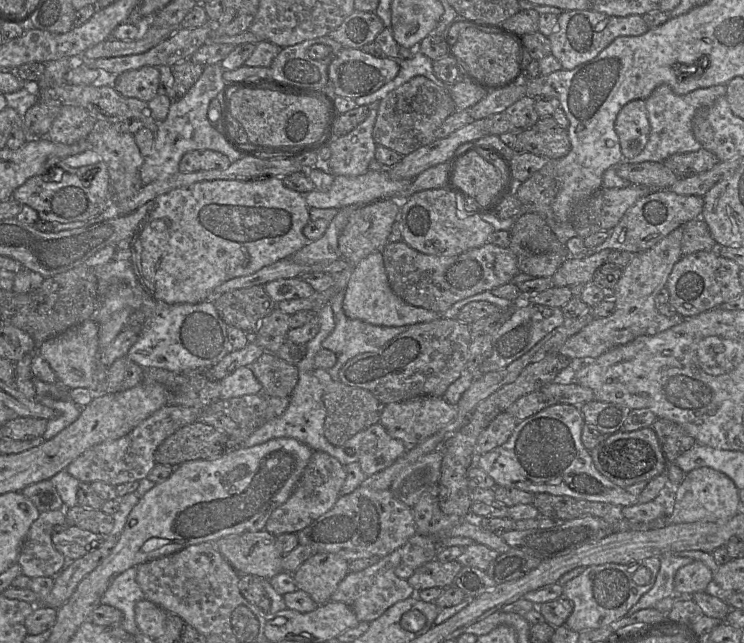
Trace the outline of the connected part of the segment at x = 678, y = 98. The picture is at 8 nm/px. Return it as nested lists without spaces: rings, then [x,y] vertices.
[[[660,85],[654,89],[645,100],[650,135],[644,150],[631,159],[624,159],[629,163],[663,162],[669,156],[687,152],[695,152],[702,145],[695,139],[692,131],[693,120],[703,108],[710,107],[719,97],[726,95],[726,85],[715,85],[708,88],[696,89],[685,95],[678,95],[667,85]]]

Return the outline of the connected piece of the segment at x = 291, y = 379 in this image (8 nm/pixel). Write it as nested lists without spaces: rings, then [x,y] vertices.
[[[265,352],[249,366],[262,385],[262,394],[290,398],[299,381],[297,364],[292,365]]]

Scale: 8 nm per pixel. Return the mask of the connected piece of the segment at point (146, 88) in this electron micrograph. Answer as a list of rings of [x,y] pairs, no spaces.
[[[143,66],[128,70],[111,79],[111,85],[125,97],[148,102],[159,92],[164,92],[160,83],[160,72],[156,66]]]

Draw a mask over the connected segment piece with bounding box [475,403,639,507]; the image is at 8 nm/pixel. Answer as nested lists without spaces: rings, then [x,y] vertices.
[[[560,403],[551,405],[519,421],[509,439],[495,449],[478,455],[475,465],[483,469],[499,486],[533,494],[548,493],[589,502],[609,503],[615,507],[638,504],[638,496],[629,493],[597,470],[590,451],[581,439],[584,424],[579,406]]]

